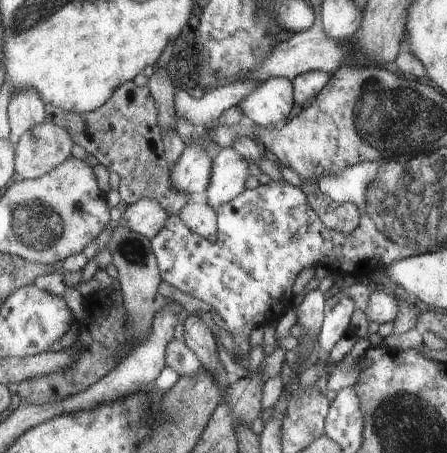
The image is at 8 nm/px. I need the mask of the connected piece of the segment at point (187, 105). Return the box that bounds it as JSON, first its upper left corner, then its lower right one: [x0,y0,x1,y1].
[173,79,257,126]

